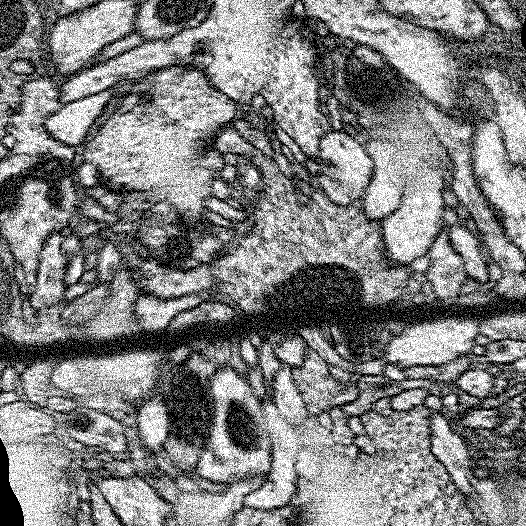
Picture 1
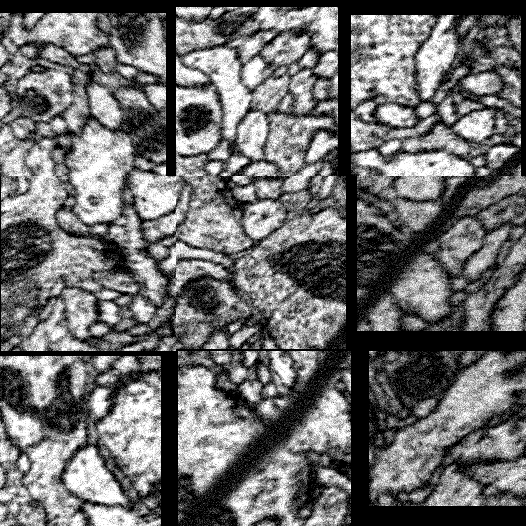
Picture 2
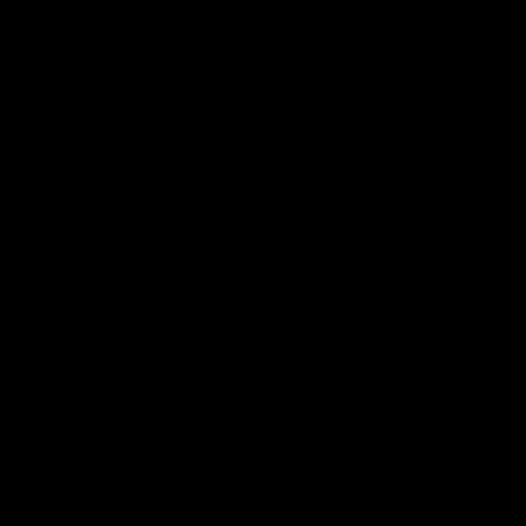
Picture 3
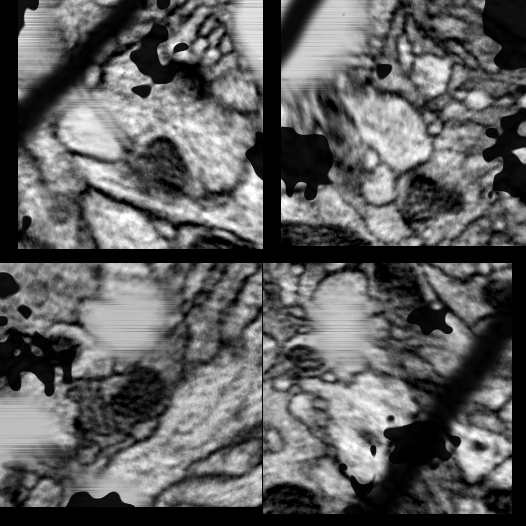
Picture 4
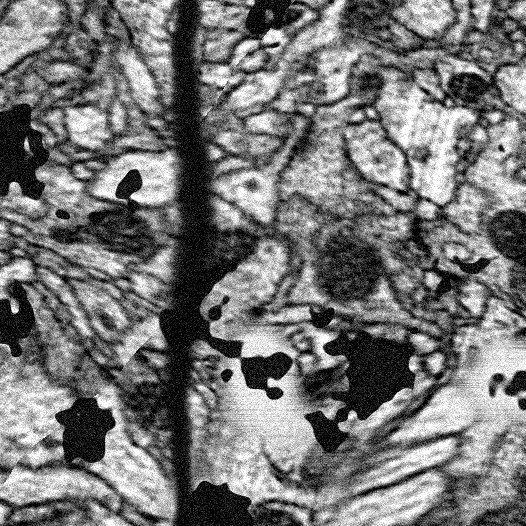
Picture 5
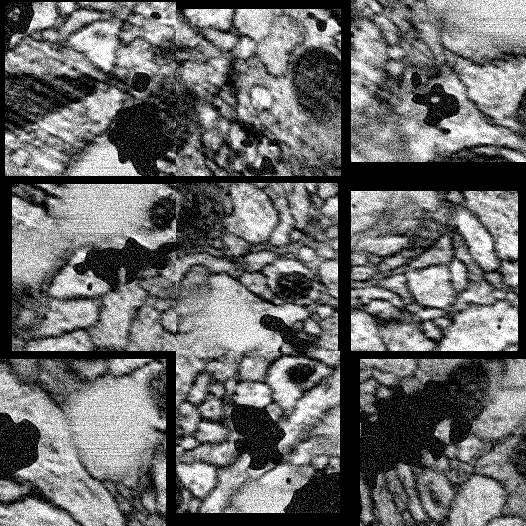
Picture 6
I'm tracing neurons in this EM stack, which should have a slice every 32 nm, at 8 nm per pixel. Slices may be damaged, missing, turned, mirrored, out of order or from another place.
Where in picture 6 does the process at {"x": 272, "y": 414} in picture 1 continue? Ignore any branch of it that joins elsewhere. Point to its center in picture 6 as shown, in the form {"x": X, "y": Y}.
{"x": 292, "y": 377}

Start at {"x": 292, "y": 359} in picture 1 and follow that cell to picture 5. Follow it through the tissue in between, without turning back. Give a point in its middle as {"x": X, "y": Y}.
{"x": 276, "y": 124}

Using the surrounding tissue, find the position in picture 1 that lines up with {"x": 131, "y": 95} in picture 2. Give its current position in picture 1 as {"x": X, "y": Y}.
{"x": 182, "y": 455}

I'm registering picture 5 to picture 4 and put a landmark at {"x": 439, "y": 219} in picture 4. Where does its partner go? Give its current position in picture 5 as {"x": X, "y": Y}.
{"x": 91, "y": 249}

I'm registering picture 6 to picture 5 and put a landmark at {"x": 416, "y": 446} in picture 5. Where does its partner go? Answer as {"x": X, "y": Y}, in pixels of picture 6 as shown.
{"x": 67, "y": 304}

